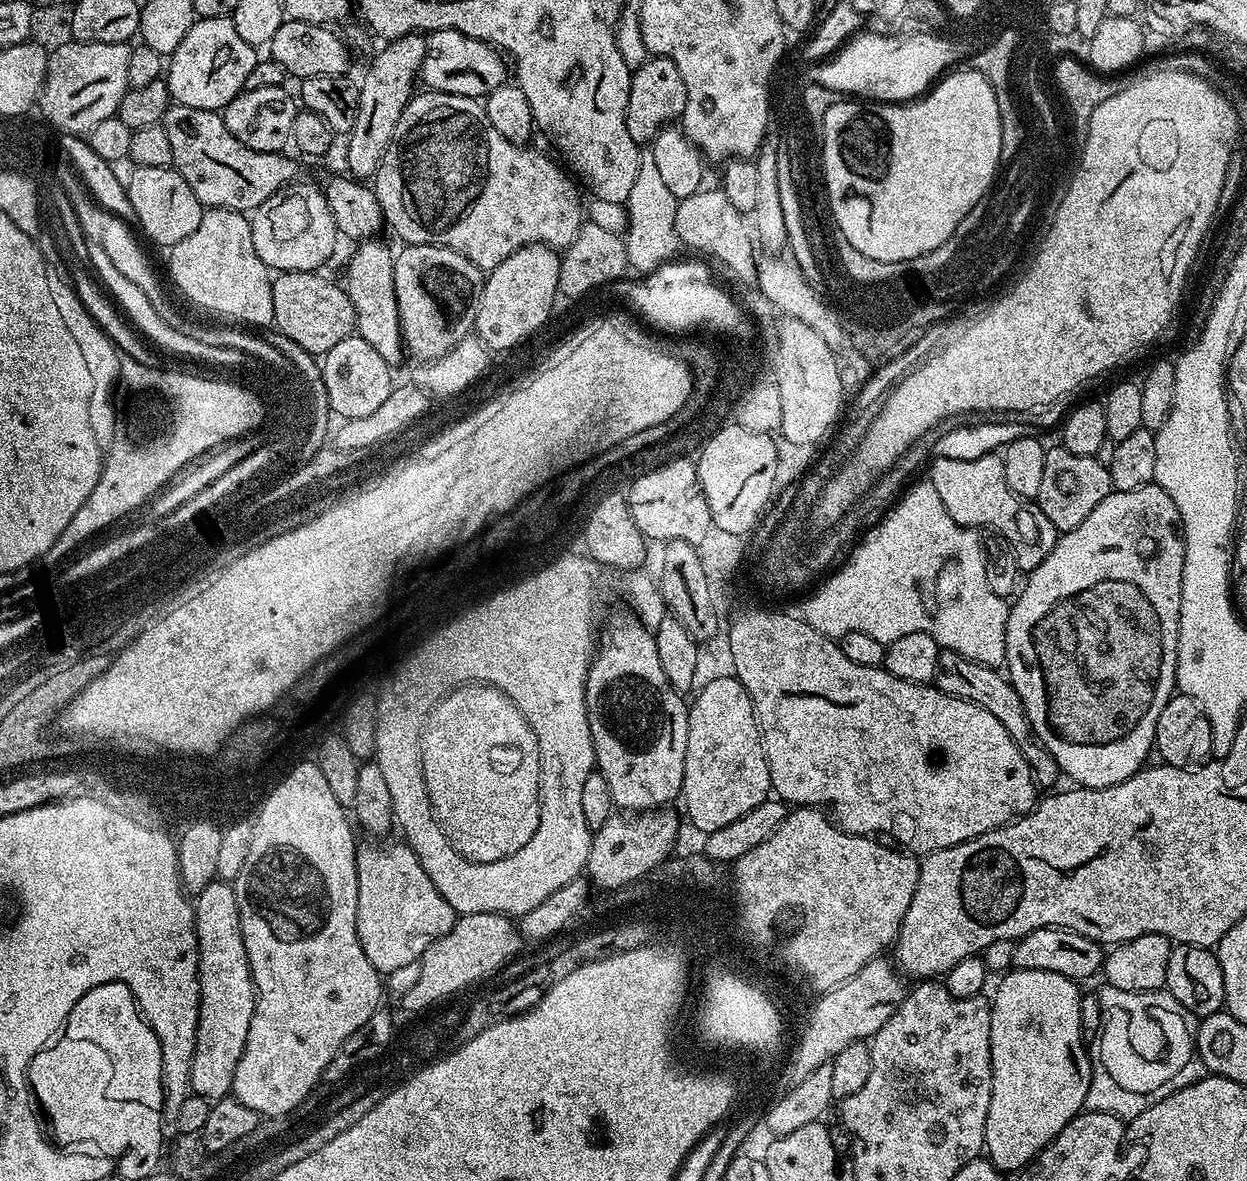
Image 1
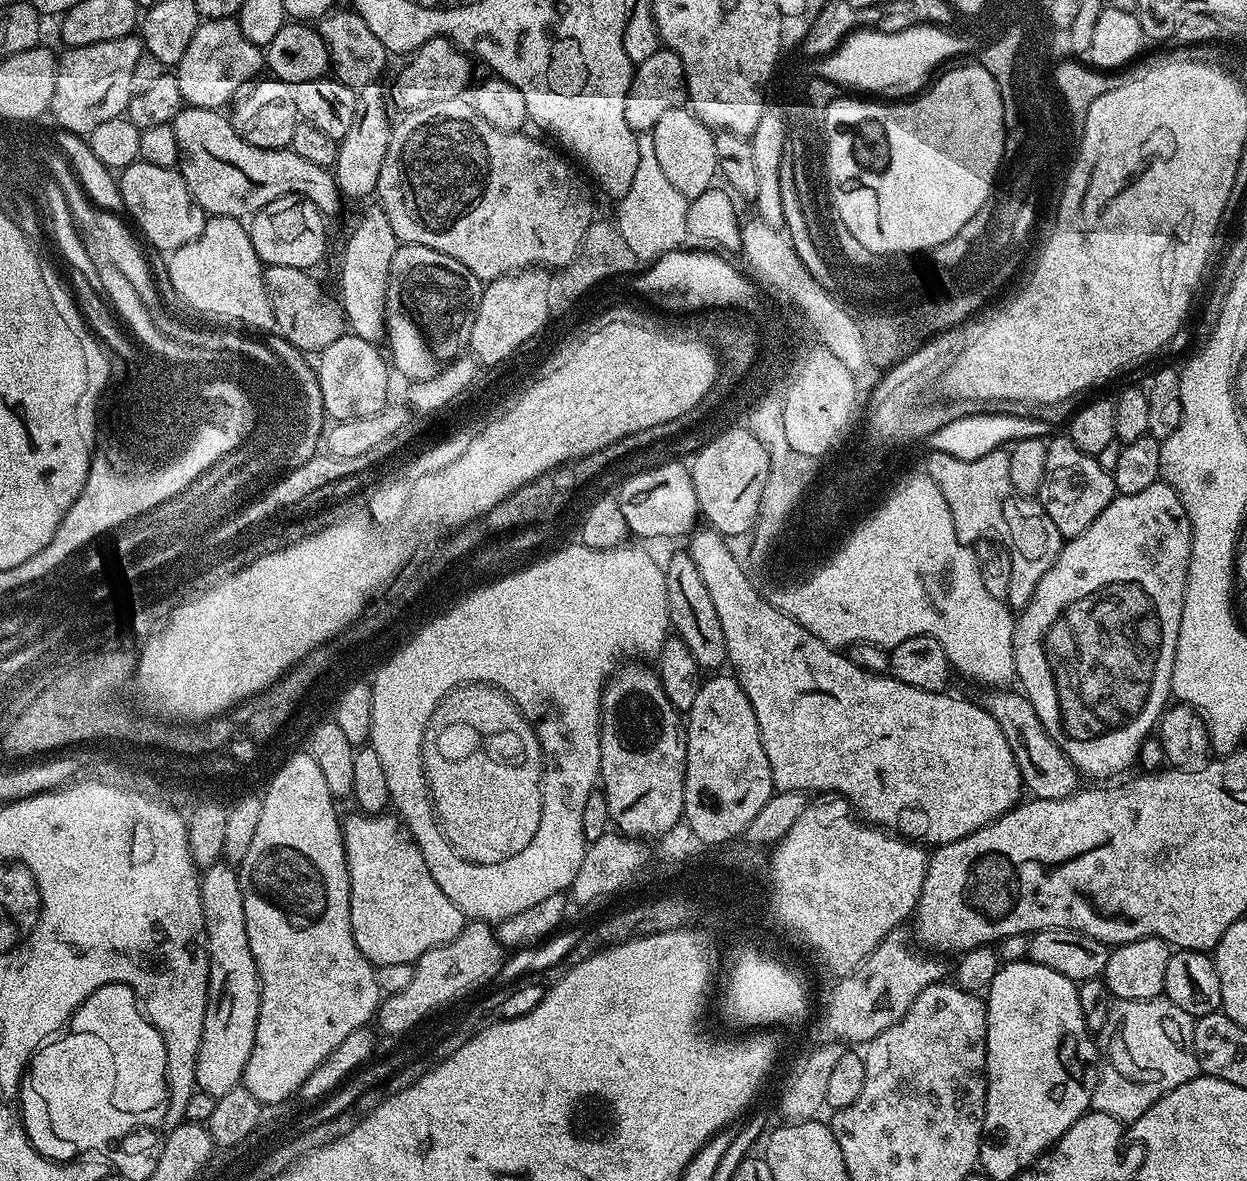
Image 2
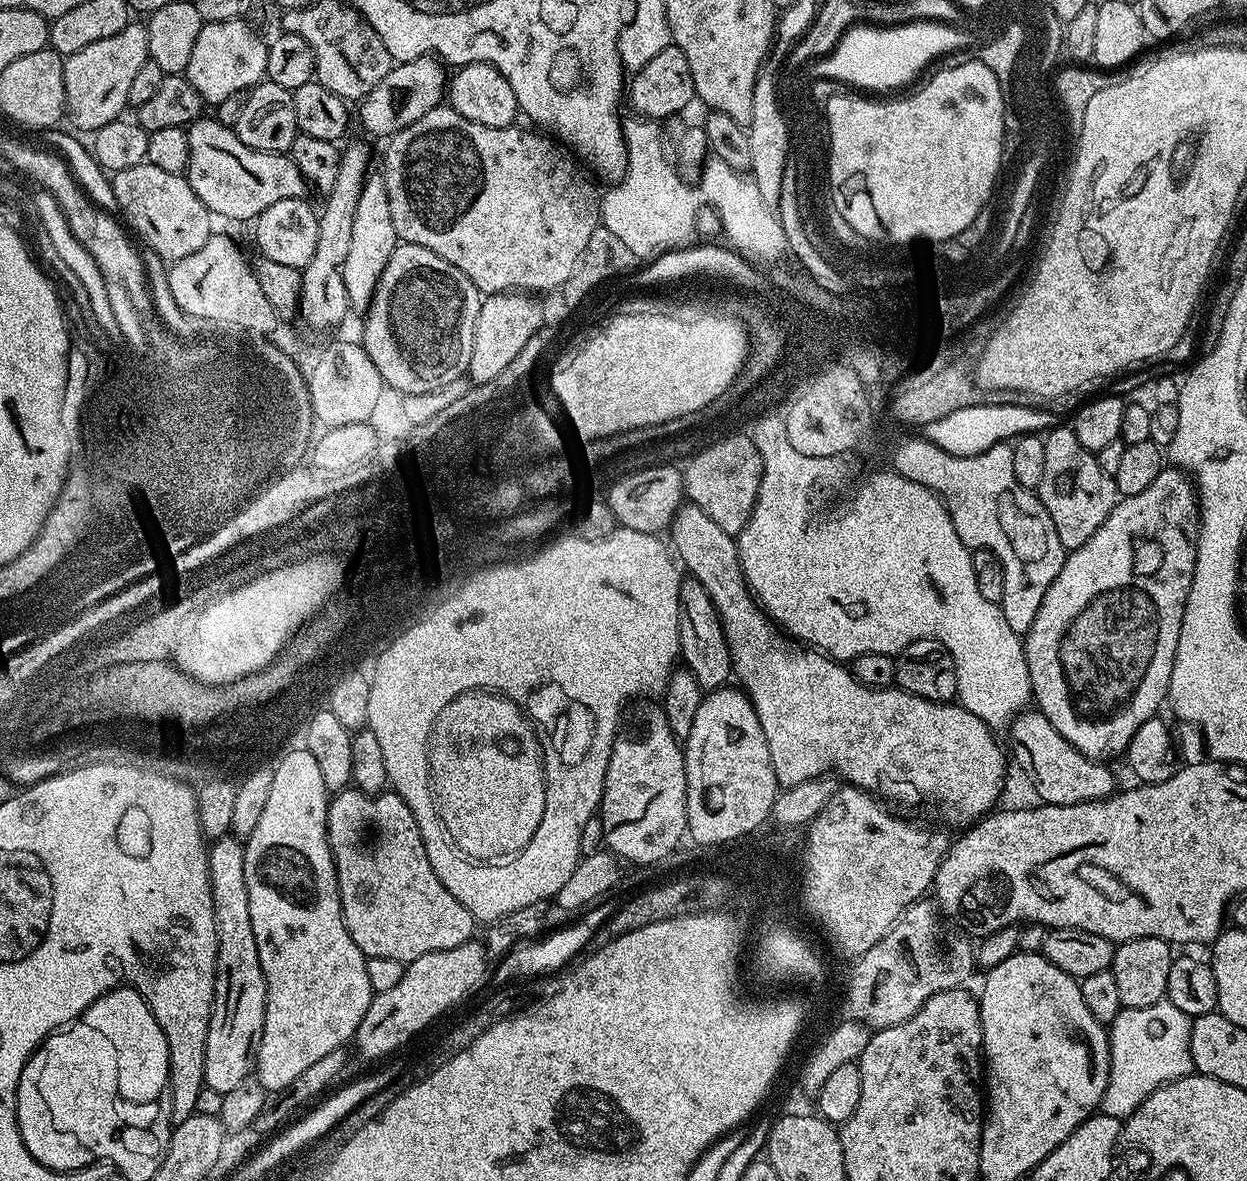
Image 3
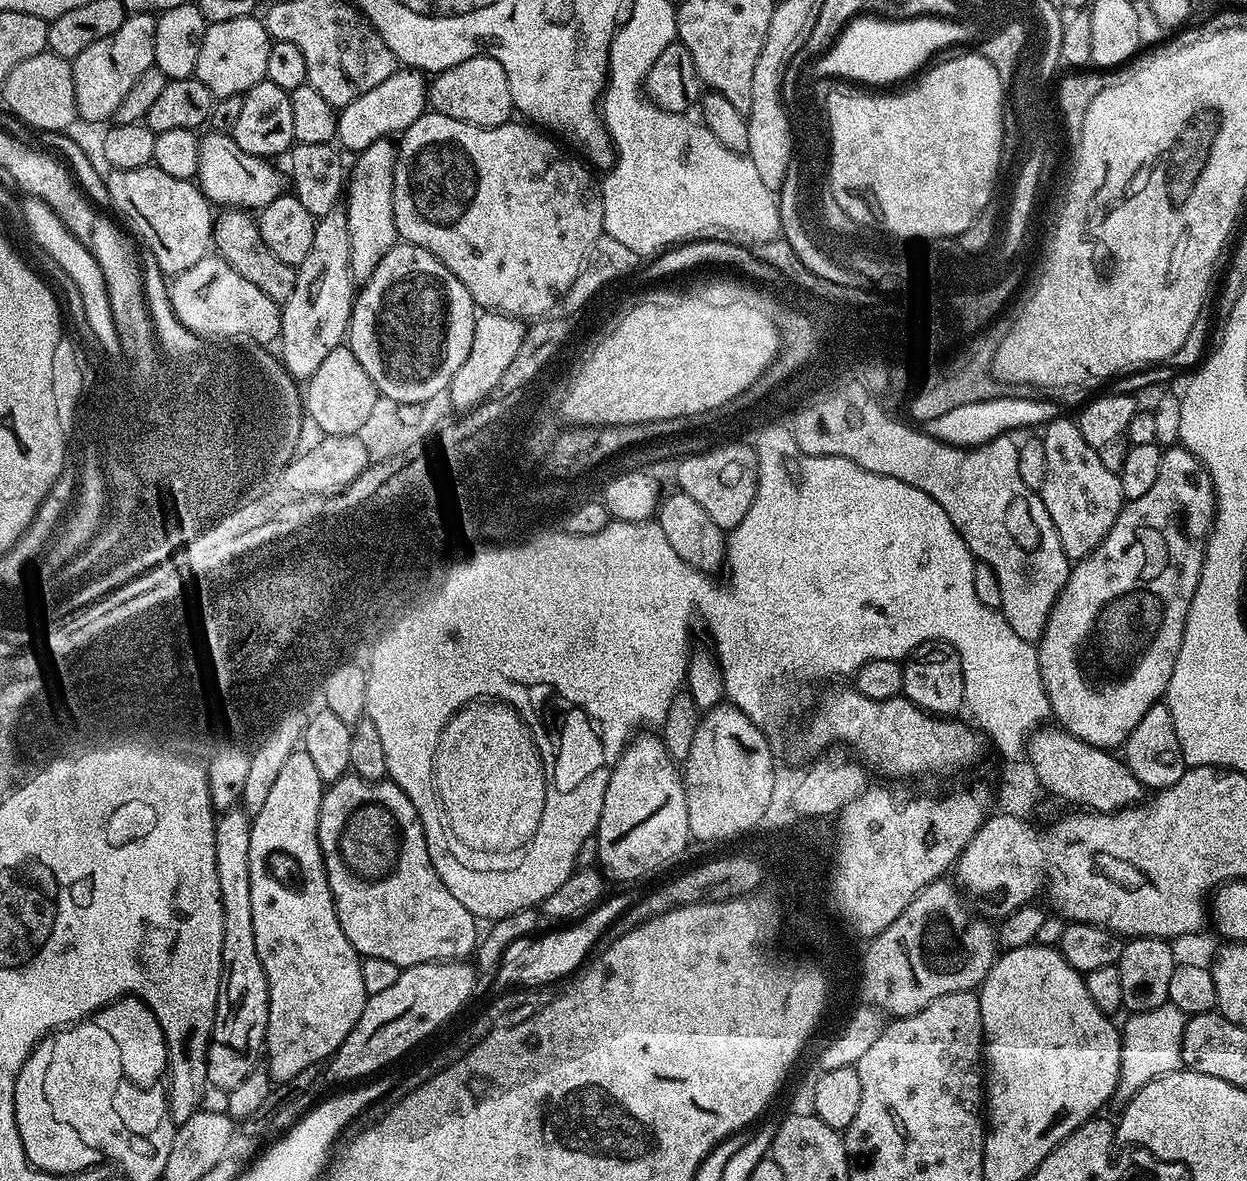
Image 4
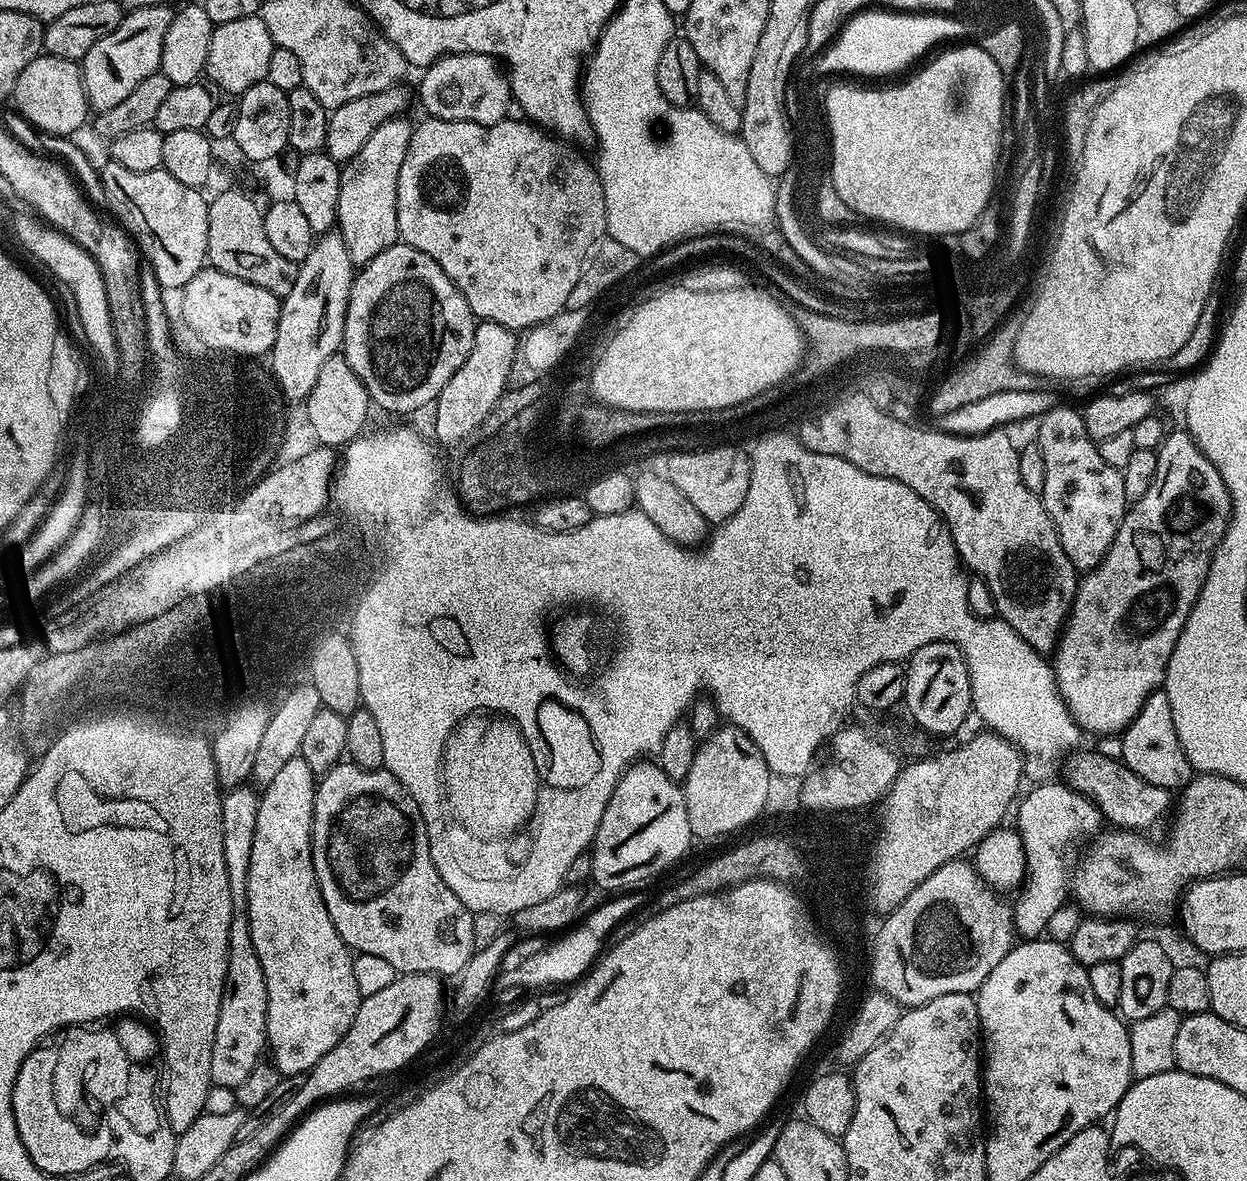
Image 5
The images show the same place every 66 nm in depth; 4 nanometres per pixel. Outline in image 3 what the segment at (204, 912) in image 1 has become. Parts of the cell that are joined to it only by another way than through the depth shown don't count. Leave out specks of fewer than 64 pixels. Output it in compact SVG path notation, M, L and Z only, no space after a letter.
M235 834L217 836L211 841L208 849L208 869L210 870L210 886L212 887L212 901L214 902L214 920L218 934L218 962L216 963L216 993L214 1006L210 1014L210 1030L206 1034L206 1066L204 1067L204 1086L210 1090L229 1092L238 1086L238 1082L246 1079L254 1068L254 1053L262 1038L262 1026L266 1018L266 978L262 974L262 962L258 962L258 942L254 942L254 925L250 922L250 894L246 894L246 870L244 869L245 841Z

